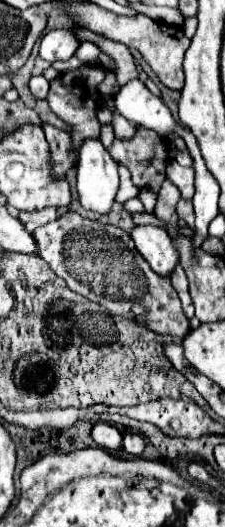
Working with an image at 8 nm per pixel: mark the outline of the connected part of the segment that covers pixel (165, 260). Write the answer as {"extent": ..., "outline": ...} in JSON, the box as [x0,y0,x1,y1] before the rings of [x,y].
{"extent":[131,225,179,275],"outline":[[[137,225],[131,231],[131,237],[135,241],[135,249],[145,257],[145,261],[151,265],[155,273],[171,275],[179,261],[179,255],[173,247],[167,229],[153,225]]]}

